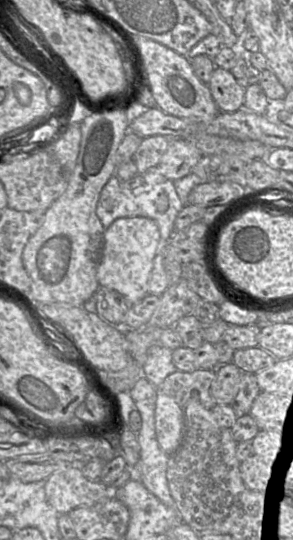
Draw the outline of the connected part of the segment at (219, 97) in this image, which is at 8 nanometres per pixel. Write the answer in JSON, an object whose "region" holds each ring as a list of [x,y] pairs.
{"region":[[[216,67],[207,84],[221,112],[235,112],[243,105],[246,87],[236,80],[231,70]]]}

